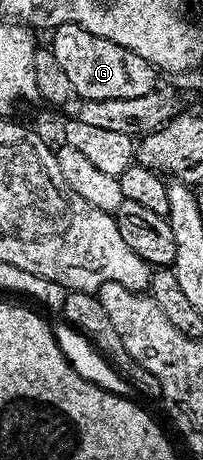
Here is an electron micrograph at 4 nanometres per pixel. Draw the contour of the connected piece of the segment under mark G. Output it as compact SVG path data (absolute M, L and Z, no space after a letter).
M62 24L51 32L50 50L58 57L58 65L70 77L77 96L80 99L106 101L107 99L129 99L142 97L146 93L157 90L158 72L152 64L147 63L138 53L126 49L122 45L114 45L114 41L106 41L106 37L94 37L94 33L86 33L78 25Z

